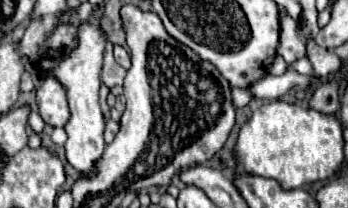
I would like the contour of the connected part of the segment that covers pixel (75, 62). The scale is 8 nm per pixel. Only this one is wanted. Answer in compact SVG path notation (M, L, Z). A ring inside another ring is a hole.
M86 22L78 26L76 32L76 48L70 50L52 70L54 76L66 90L66 98L70 104L70 120L64 126L68 140L66 140L66 158L68 162L82 174L94 172L94 162L102 156L104 150L104 118L100 110L100 68L102 68L102 54L104 54L106 38L96 22Z

